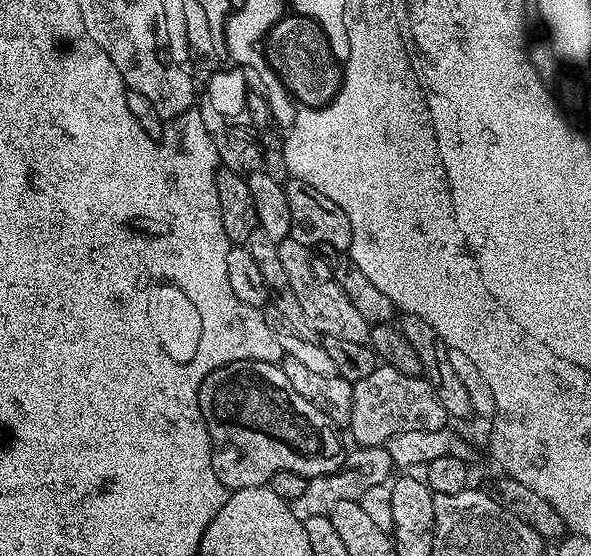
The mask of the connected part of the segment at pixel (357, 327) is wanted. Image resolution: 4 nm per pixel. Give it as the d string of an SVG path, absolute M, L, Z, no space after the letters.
M288 238L278 243L278 252L280 261L284 264L284 274L288 276L288 285L296 301L300 301L300 309L304 309L306 327L328 337L340 337L340 341L366 343L370 338L372 324L356 310L356 305L352 305L348 297L344 297L344 289L340 289L340 285L334 282L333 278L321 279L314 272L314 263L310 260L311 248Z

